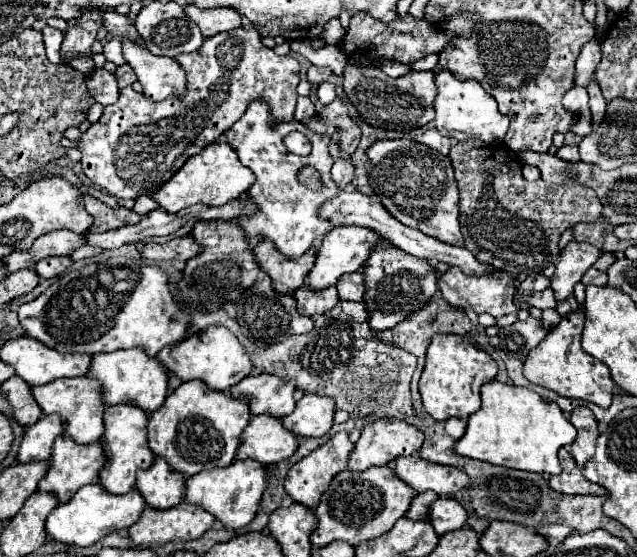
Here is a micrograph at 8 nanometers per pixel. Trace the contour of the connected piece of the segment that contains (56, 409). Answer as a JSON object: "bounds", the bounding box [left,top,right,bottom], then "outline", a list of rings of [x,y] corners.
{"bounds":[32,377,104,445],"outline":[[[72,377],[72,379],[58,379],[40,387],[32,387],[32,395],[36,403],[42,407],[46,415],[60,415],[64,423],[64,435],[74,439],[78,445],[96,443],[102,437],[102,413],[104,403],[100,395],[100,383],[88,377]]]}

